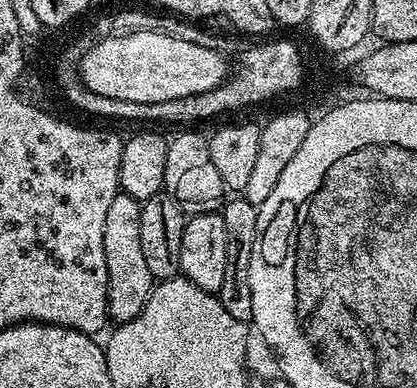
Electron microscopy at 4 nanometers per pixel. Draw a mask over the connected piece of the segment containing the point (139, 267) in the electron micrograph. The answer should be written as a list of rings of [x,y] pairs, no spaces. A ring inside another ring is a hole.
[[[119,193],[114,196],[110,209],[106,211],[106,225],[102,231],[102,248],[106,252],[108,273],[108,316],[119,324],[134,320],[138,312],[152,295],[154,279],[142,253],[142,203],[134,196]]]

